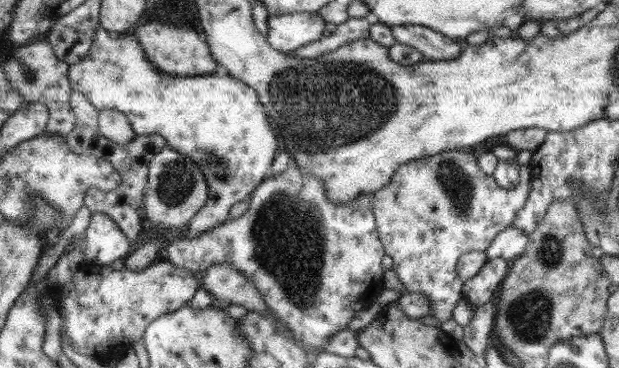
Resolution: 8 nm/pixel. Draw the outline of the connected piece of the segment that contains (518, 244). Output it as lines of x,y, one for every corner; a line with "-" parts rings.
513,226
507,227
497,233
497,236
491,242
491,246
487,248
487,260
500,256
506,261
511,262
520,254
523,254
525,247
529,242
529,235
525,231

